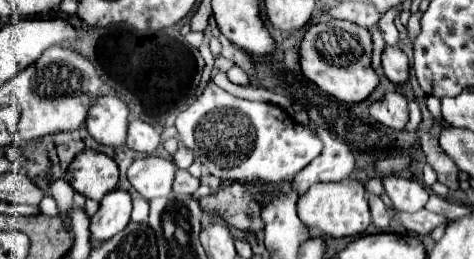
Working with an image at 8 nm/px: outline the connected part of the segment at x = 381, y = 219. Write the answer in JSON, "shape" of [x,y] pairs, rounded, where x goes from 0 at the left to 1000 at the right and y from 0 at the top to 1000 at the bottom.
{"shape":[[[776,749],[776,788],[781,788],[781,826],[789,849],[789,873],[802,888],[814,888],[823,873],[823,826],[819,826],[806,764],[793,749]]]}

